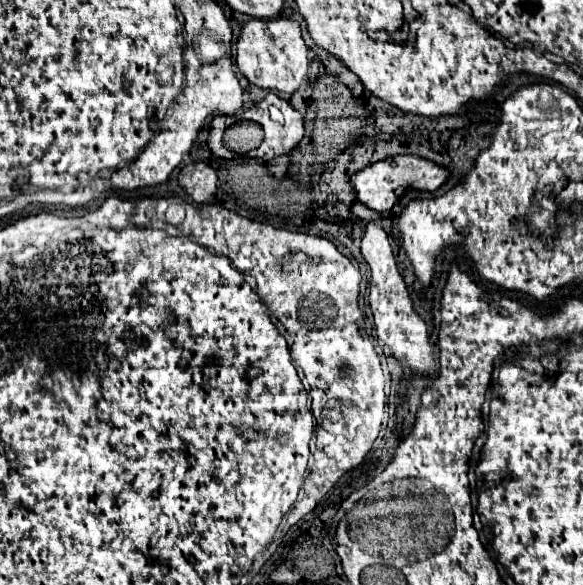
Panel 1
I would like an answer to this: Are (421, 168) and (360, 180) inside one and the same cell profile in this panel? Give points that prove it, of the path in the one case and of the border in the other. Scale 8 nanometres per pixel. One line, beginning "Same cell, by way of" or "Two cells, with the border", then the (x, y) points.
Same cell, by way of (415, 171)

